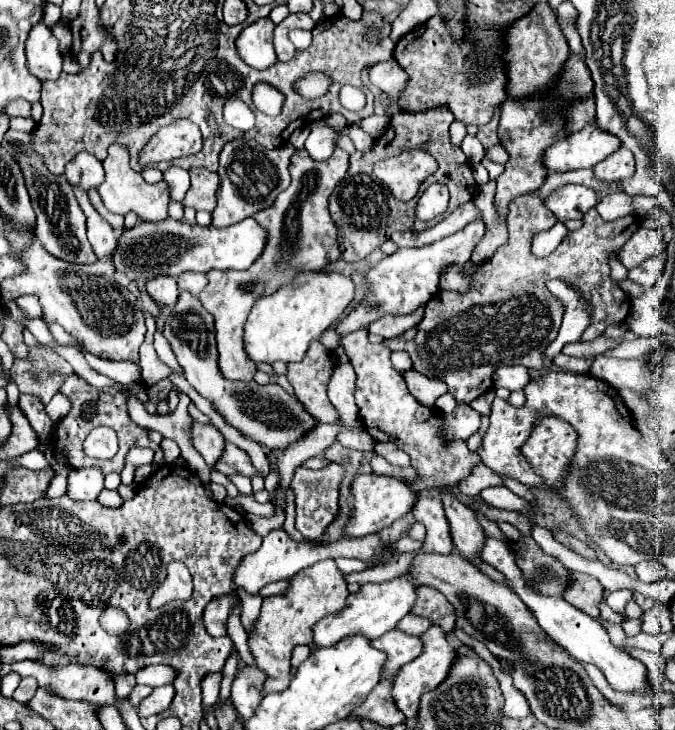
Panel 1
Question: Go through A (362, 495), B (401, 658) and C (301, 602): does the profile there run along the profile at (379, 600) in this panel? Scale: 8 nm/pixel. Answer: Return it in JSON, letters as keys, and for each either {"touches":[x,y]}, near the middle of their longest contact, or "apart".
{"A":"apart","B":{"touches":[383,634]},"C":{"touches":[324,616]}}

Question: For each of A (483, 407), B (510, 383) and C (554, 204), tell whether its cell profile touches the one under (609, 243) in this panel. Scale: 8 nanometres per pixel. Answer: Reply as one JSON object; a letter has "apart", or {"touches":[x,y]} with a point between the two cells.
{"A":{"touches":[480,394]},"B":{"touches":[506,365]},"C":{"touches":[549,211]}}

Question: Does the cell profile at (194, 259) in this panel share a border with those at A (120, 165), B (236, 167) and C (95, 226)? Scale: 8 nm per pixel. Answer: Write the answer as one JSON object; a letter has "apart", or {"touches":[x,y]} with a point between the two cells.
{"A":{"touches":[153,221]},"B":{"touches":[230,224]},"C":{"touches":[116,244]}}

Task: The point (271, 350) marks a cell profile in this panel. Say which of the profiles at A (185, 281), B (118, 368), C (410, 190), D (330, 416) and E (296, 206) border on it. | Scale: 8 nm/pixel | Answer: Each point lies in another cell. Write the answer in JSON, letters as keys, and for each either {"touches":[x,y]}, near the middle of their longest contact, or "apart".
{"A":"apart","B":"apart","C":"apart","D":{"touches":[305,351]},"E":{"touches":[263,297]}}

